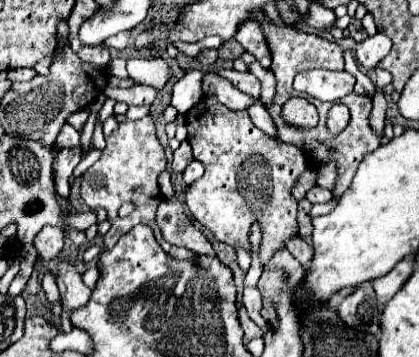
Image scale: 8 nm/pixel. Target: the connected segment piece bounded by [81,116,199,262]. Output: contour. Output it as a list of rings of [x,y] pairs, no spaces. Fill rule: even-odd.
[[[149,116],[141,118],[141,120],[125,120],[119,124],[119,128],[107,138],[107,146],[103,150],[103,156],[83,174],[83,182],[81,182],[81,196],[83,200],[89,204],[89,208],[105,208],[107,212],[107,220],[111,222],[111,230],[107,232],[107,236],[103,238],[105,248],[113,248],[117,244],[117,240],[129,232],[133,226],[137,224],[145,224],[149,228],[153,228],[157,242],[161,244],[161,248],[177,258],[177,260],[193,260],[197,262],[197,254],[189,252],[187,248],[177,248],[171,246],[163,240],[159,226],[155,222],[155,212],[157,206],[161,204],[163,196],[159,190],[159,174],[167,170],[167,158],[165,158],[165,150],[157,140],[155,134],[155,124]],[[123,202],[133,202],[135,204],[135,212],[127,218],[119,218],[117,216],[117,208]]]

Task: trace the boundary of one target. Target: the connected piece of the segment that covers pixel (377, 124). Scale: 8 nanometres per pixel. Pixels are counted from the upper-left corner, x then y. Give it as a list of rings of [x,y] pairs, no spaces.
[[[375,92],[373,96],[373,110],[371,110],[371,126],[383,134],[383,124],[385,124],[385,112],[387,112],[387,98],[383,92]]]

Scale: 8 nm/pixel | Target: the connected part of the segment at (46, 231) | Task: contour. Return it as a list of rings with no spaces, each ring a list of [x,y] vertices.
[[[43,226],[33,244],[43,260],[53,260],[63,250],[63,230],[57,226]]]

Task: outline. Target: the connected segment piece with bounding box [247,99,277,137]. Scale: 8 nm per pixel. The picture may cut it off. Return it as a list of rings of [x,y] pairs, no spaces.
[[[259,99],[247,109],[252,122],[269,136],[275,137],[277,134],[276,126],[273,123],[268,111],[264,108]]]

